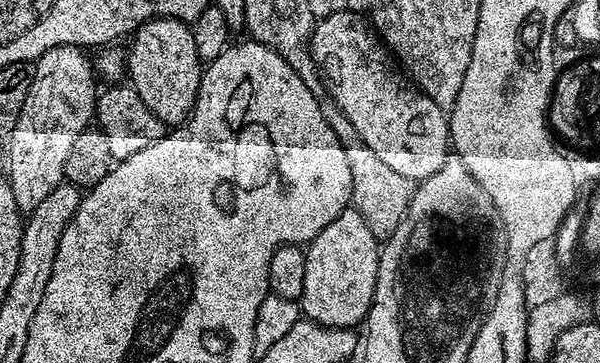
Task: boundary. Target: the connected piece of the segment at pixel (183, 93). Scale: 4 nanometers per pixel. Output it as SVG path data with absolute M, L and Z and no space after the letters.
M151 19L148 23L142 23L131 41L131 48L125 51L125 71L130 86L165 125L184 122L195 109L204 69L197 45L193 45L190 26L181 19Z

